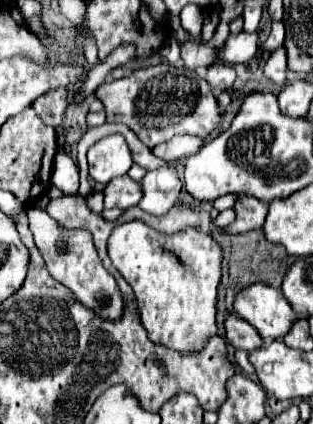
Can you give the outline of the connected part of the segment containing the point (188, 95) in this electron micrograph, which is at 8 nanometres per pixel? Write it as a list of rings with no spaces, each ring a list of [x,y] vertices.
[[[156,64],[120,80],[108,80],[96,88],[96,96],[106,108],[106,122],[126,124],[148,148],[168,142],[174,134],[208,136],[220,122],[220,106],[204,78],[184,68]]]

